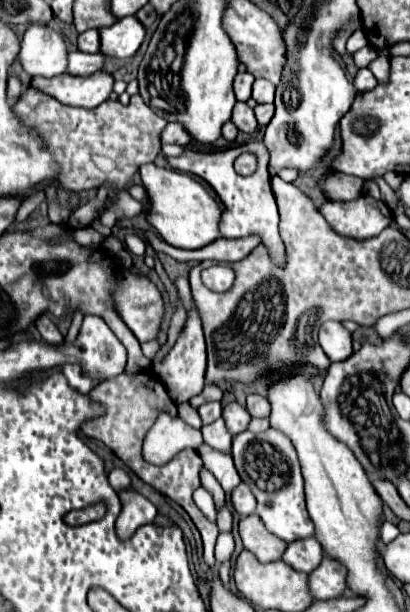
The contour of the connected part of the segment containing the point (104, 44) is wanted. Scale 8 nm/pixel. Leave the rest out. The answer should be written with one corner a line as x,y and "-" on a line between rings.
125,16
115,26
101,28
101,52
115,58
131,58
145,40
145,26
135,16

